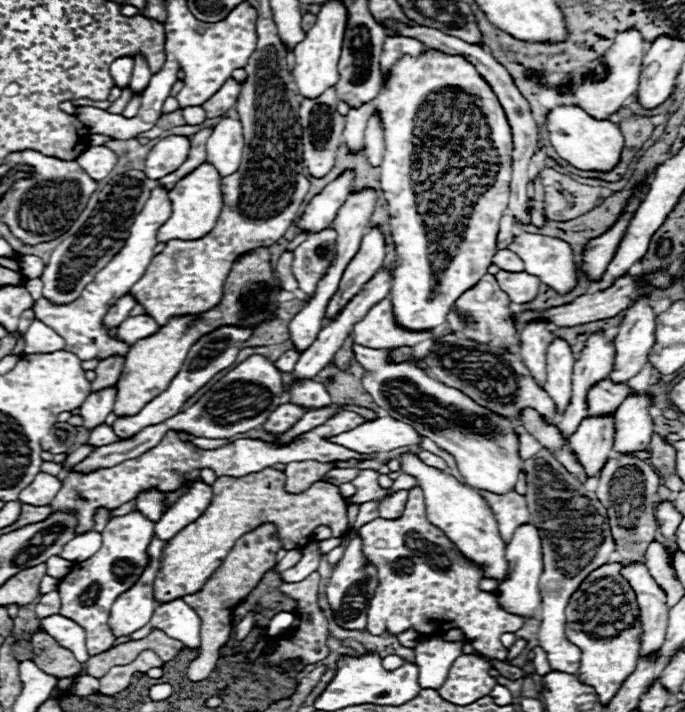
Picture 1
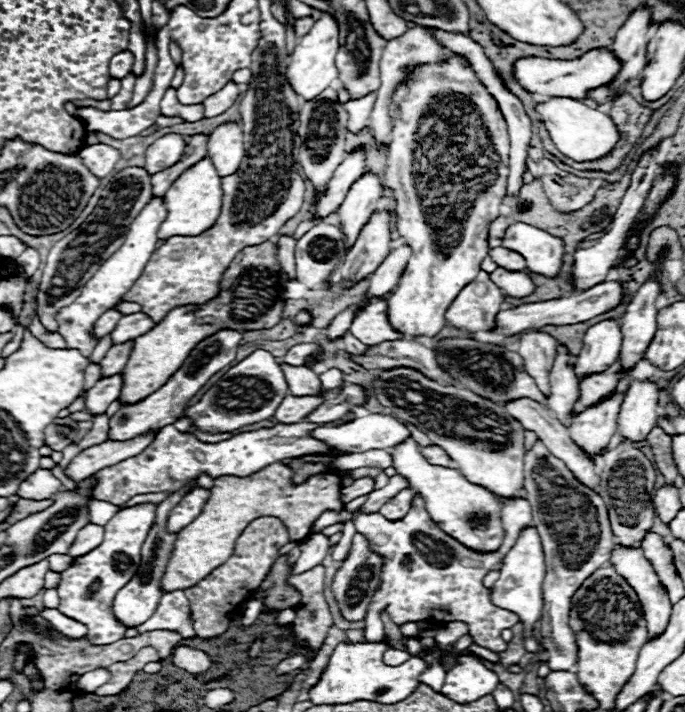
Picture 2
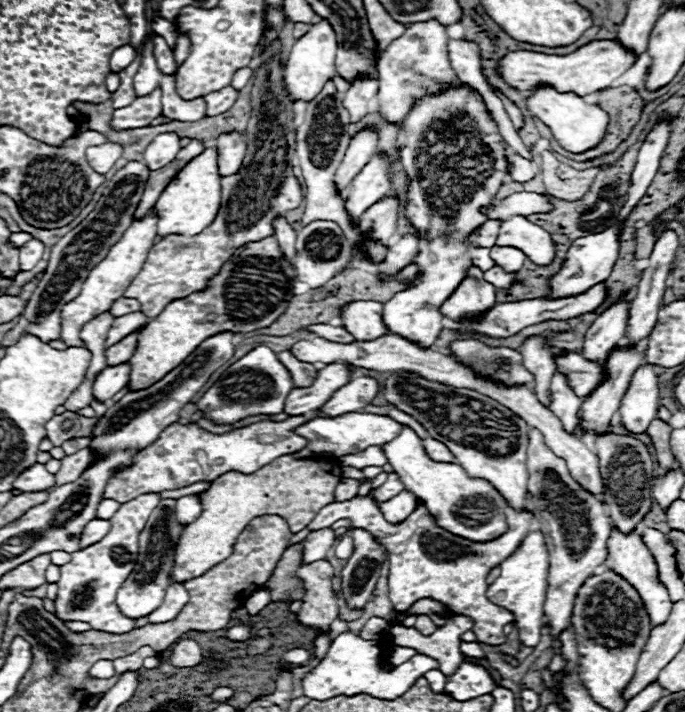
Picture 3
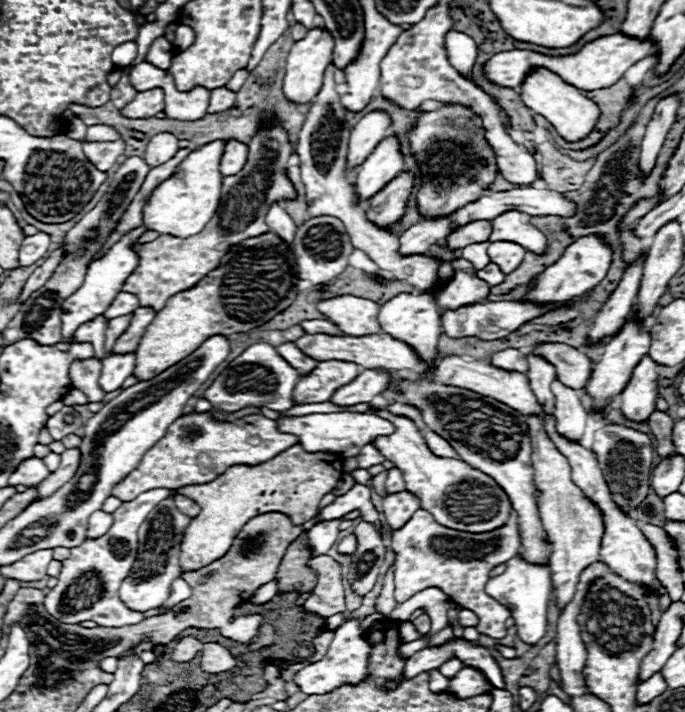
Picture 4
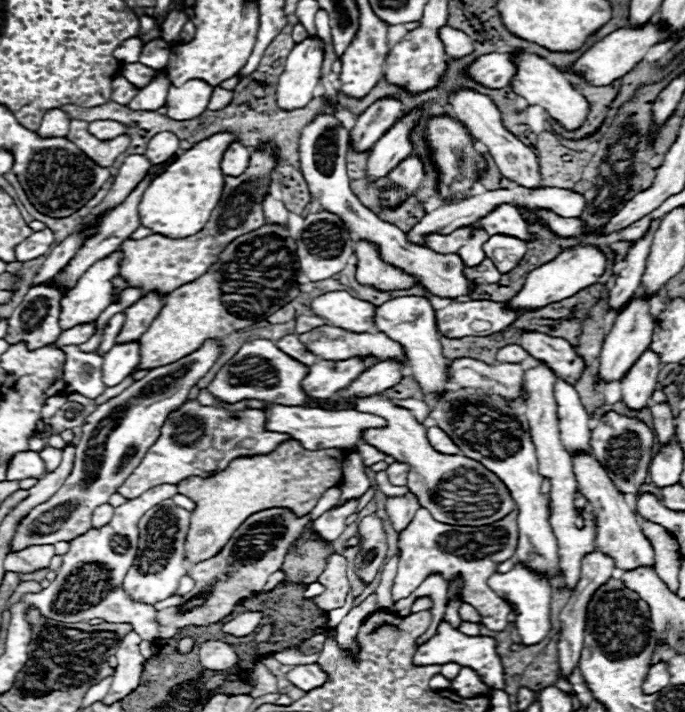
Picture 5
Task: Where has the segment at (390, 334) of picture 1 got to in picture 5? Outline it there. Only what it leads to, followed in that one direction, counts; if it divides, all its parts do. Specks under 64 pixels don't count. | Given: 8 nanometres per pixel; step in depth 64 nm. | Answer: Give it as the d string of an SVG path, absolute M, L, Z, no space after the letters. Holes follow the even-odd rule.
M346 290L326 292L310 302L316 316L332 322L350 332L372 332L374 328L374 304L358 300Z

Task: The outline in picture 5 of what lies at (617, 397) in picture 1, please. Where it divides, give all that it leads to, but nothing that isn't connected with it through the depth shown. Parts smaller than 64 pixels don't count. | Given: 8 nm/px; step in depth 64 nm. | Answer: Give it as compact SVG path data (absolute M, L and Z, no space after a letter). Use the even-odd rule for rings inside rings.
M528 330L528 332L522 332L520 346L528 354L532 354L536 360L548 364L548 368L552 368L560 378L566 378L566 376L578 378L584 368L582 358L574 352L574 348L564 338Z

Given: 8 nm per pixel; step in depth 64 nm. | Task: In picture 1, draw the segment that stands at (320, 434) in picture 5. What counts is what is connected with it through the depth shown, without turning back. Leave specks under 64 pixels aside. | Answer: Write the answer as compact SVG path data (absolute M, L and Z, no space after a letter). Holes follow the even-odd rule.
M386 416L386 418L366 420L364 424L348 432L330 436L330 440L348 450L370 454L370 452L390 452L396 448L412 446L420 440L420 436L410 424L400 424L398 420Z

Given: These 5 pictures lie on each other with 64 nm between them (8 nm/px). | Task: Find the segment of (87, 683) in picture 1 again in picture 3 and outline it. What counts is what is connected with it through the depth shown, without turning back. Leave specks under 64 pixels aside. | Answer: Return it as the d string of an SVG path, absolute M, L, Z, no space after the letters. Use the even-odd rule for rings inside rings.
M98 660L90 670L90 676L96 676L96 678L110 678L114 674L116 674L116 670L114 670L114 662L112 660L110 662L108 660Z

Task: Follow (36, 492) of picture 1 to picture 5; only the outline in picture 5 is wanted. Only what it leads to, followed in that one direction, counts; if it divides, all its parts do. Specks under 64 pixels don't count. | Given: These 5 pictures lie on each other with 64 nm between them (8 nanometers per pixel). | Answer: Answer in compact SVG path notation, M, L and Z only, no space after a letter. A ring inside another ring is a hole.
M24 450L24 452L18 452L16 456L12 456L10 464L8 464L8 480L24 480L24 478L40 478L46 474L46 468L44 468L44 462L42 458L38 456L38 452L34 450Z

